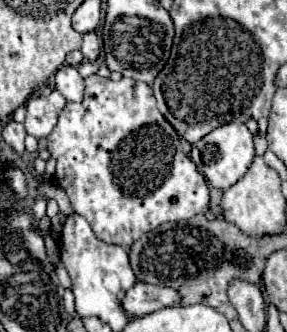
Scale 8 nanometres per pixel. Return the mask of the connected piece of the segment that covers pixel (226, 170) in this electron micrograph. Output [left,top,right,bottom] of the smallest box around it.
[196,122,254,190]

